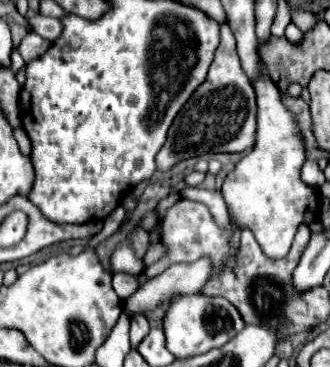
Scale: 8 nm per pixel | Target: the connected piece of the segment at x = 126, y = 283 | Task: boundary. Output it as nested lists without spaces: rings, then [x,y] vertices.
[[[118,273],[112,277],[112,283],[114,283],[114,291],[118,293],[118,297],[122,301],[126,301],[132,293],[136,293],[136,289],[140,287],[138,285],[138,279],[134,275],[126,275],[126,273]]]

